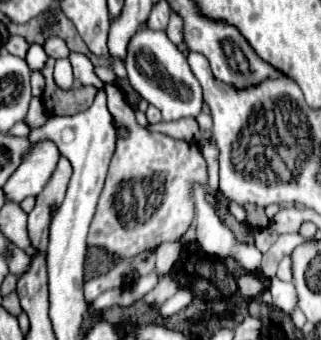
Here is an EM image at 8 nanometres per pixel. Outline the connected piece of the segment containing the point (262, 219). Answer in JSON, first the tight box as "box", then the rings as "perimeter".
{"box":[247,205,269,227],"perimeter":[[[249,205],[247,207],[247,223],[251,225],[251,227],[265,227],[267,223],[269,223],[269,219],[267,219],[267,215],[263,213],[263,209],[261,211],[257,211],[253,205]]]}

